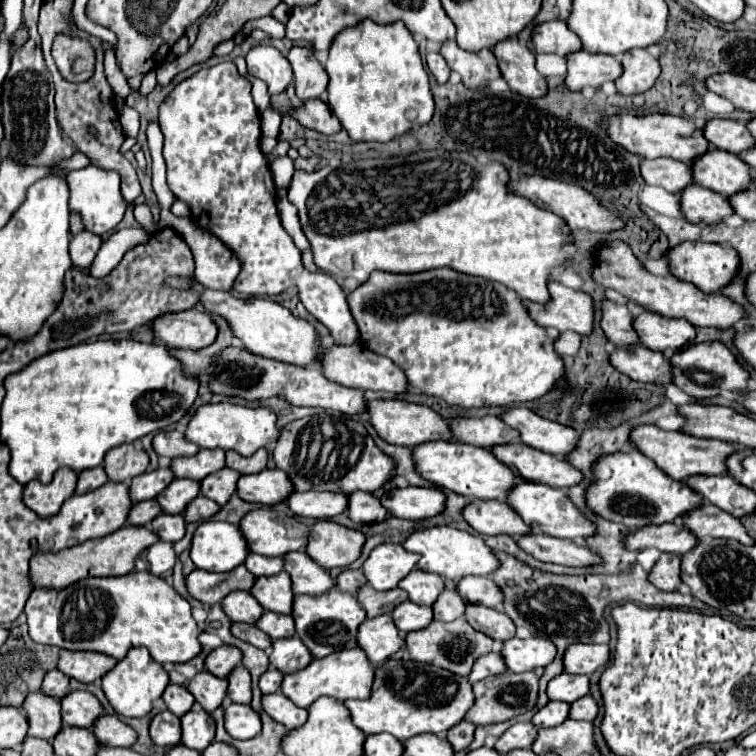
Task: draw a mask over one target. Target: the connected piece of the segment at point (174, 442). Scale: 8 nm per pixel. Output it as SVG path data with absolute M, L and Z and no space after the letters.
M164 430L154 436L154 450L158 456L166 458L180 458L180 456L194 456L200 448L186 440L186 436L178 430Z

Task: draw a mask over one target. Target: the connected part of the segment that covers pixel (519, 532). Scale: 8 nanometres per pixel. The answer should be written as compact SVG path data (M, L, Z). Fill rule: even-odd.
M472 500L472 504L464 508L464 518L480 534L506 534L518 538L532 532L532 528L524 524L524 520L506 502L498 500Z

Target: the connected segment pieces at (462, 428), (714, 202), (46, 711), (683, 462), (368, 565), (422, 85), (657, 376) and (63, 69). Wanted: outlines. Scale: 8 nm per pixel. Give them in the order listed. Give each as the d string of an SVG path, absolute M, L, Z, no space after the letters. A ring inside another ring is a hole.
M496 416L484 418L454 418L450 420L456 440L478 446L478 448L492 448L500 444L512 444L520 438L520 432L504 424Z
M692 184L686 190L682 190L680 200L682 200L682 212L686 220L692 224L700 222L718 224L734 214L730 200L726 196L710 192L708 188L702 188L698 184Z
M32 692L26 698L24 712L30 722L28 734L34 738L54 740L54 736L58 736L58 732L62 730L60 702L42 692Z
M638 426L632 430L632 444L650 460L658 464L664 472L668 472L674 480L686 480L690 476L720 476L728 474L726 460L728 456L736 450L732 444L722 442L722 440L706 440L706 438L696 438L684 432L666 432L658 426Z
M380 544L370 552L362 570L374 590L386 592L396 588L416 568L416 562L418 554L404 550L402 544Z
M362 20L358 26L346 28L332 42L326 72L330 76L328 104L354 142L390 142L410 132L414 126L428 124L428 120L434 116L434 98L430 92L428 72L422 66L412 34L402 22L380 26L372 20Z
M646 346L616 348L610 356L612 364L636 382L650 382L666 386L672 382L672 364L660 352L652 352Z
M64 34L56 36L54 42L54 60L60 68L60 74L70 82L88 80L94 74L94 48L88 40L70 38ZM82 56L82 70L74 70L74 62Z

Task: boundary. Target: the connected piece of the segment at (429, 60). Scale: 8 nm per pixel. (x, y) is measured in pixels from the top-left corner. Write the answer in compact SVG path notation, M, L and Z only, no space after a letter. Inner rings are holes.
M432 52L426 56L426 64L430 68L430 72L434 74L438 84L444 84L450 76L450 66L446 64L446 60L440 56L440 52Z

